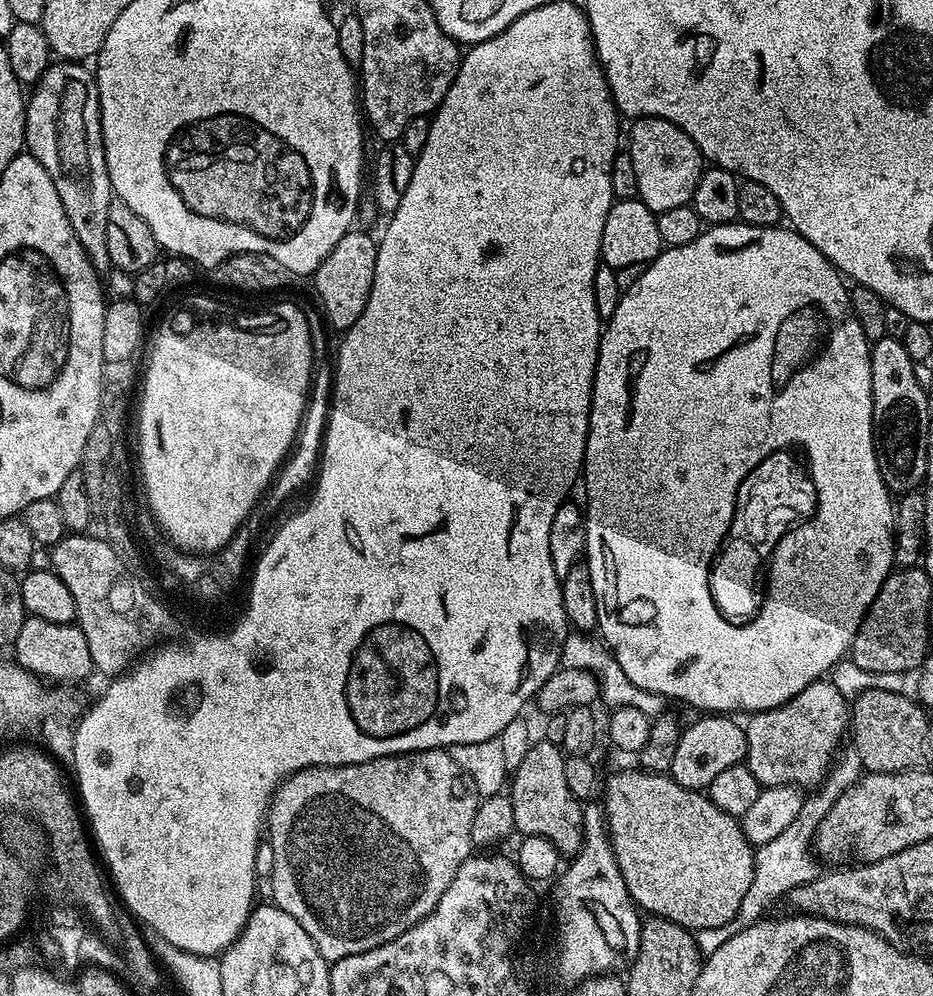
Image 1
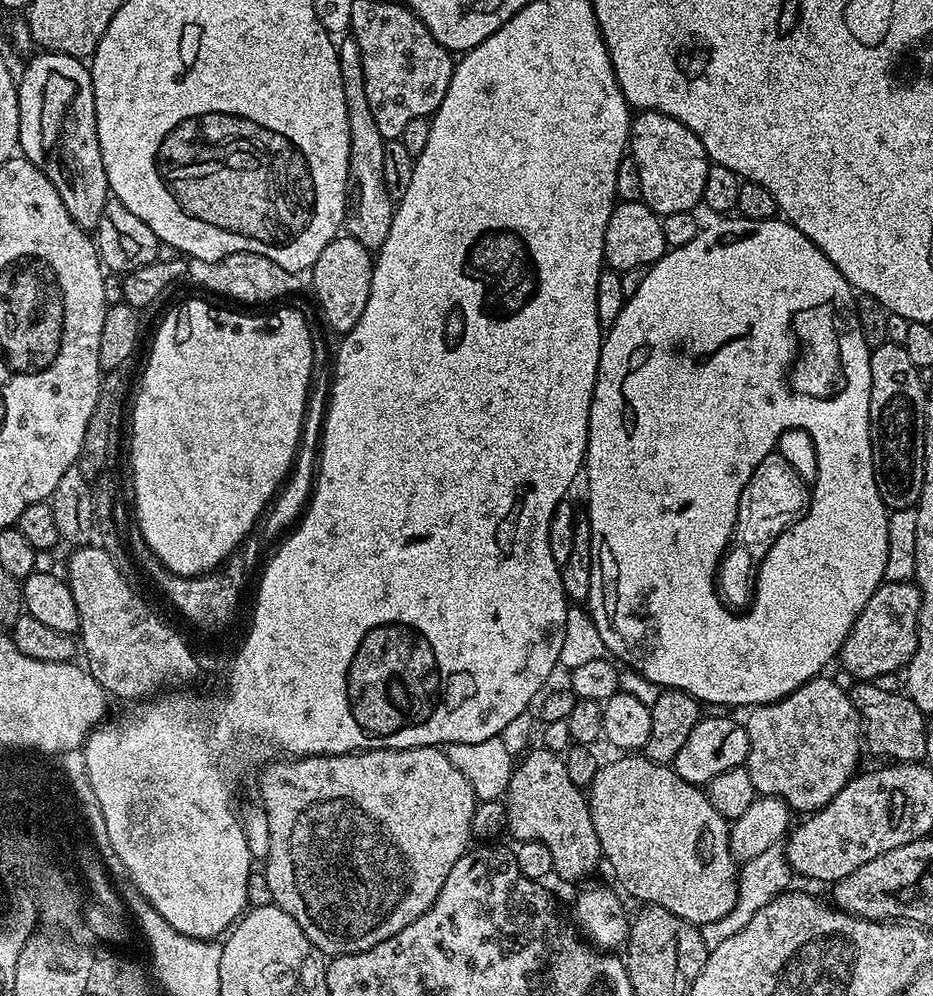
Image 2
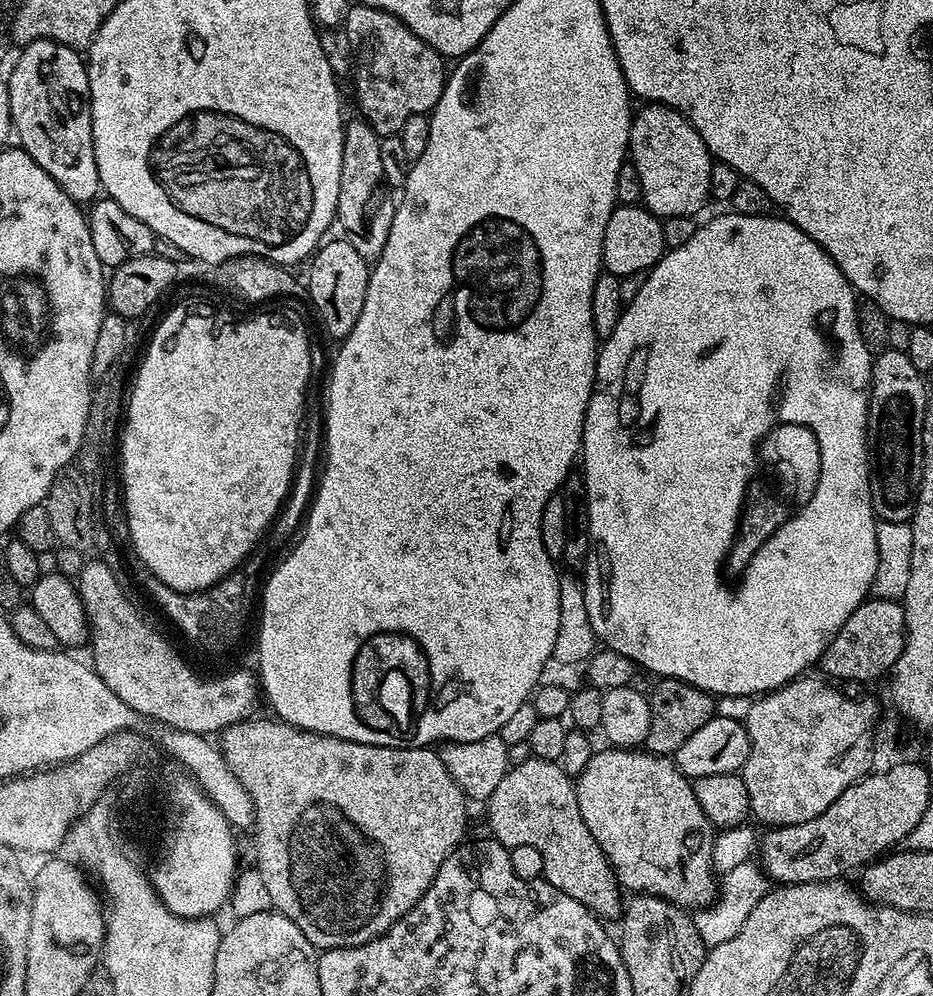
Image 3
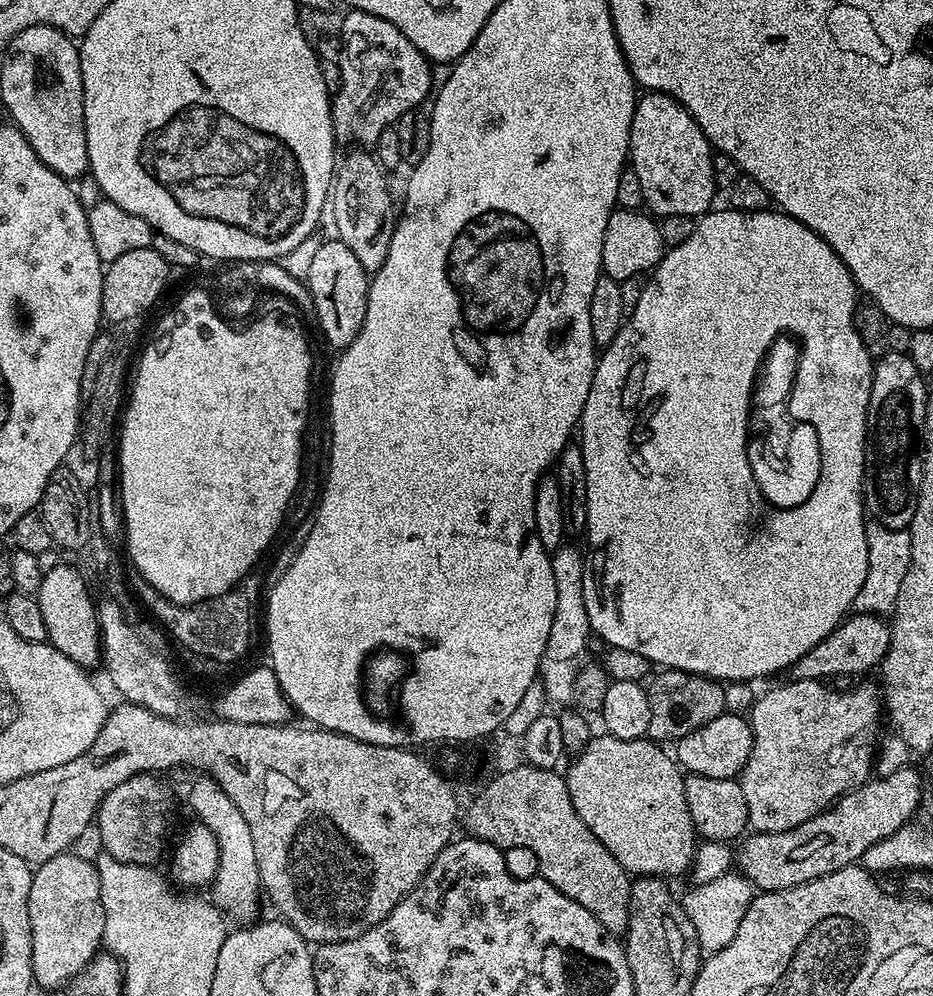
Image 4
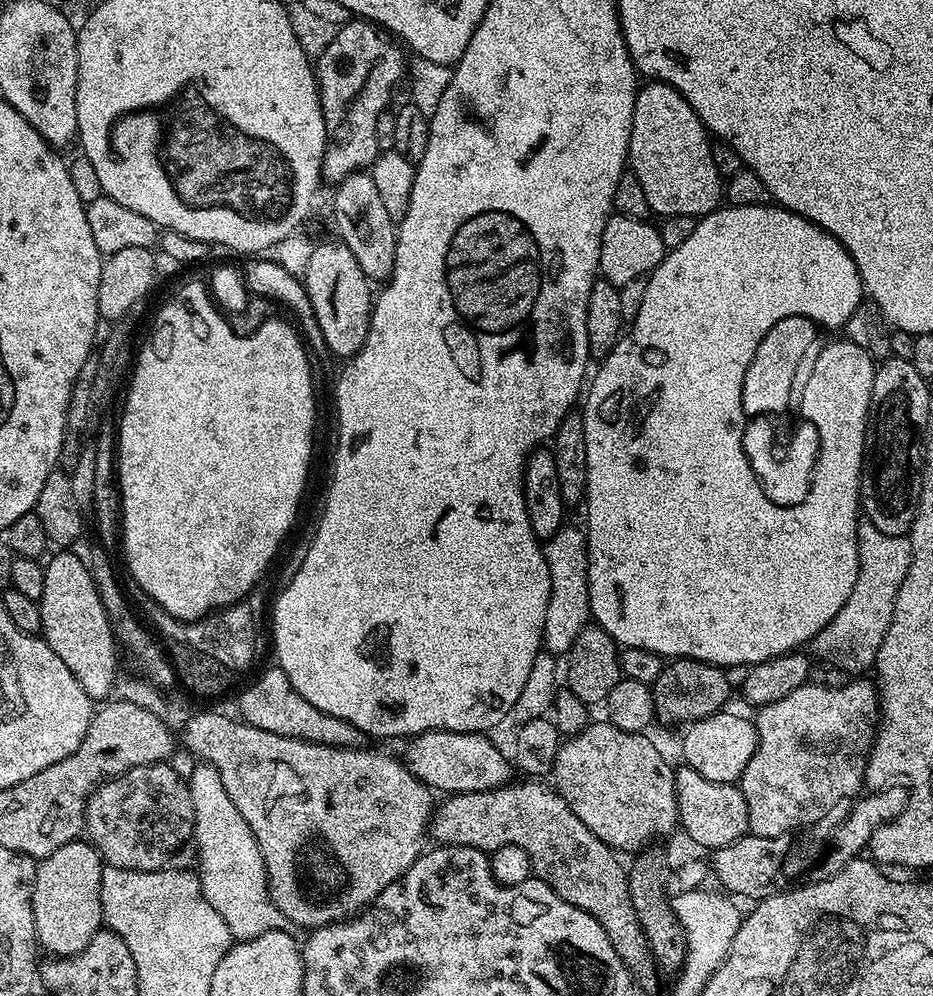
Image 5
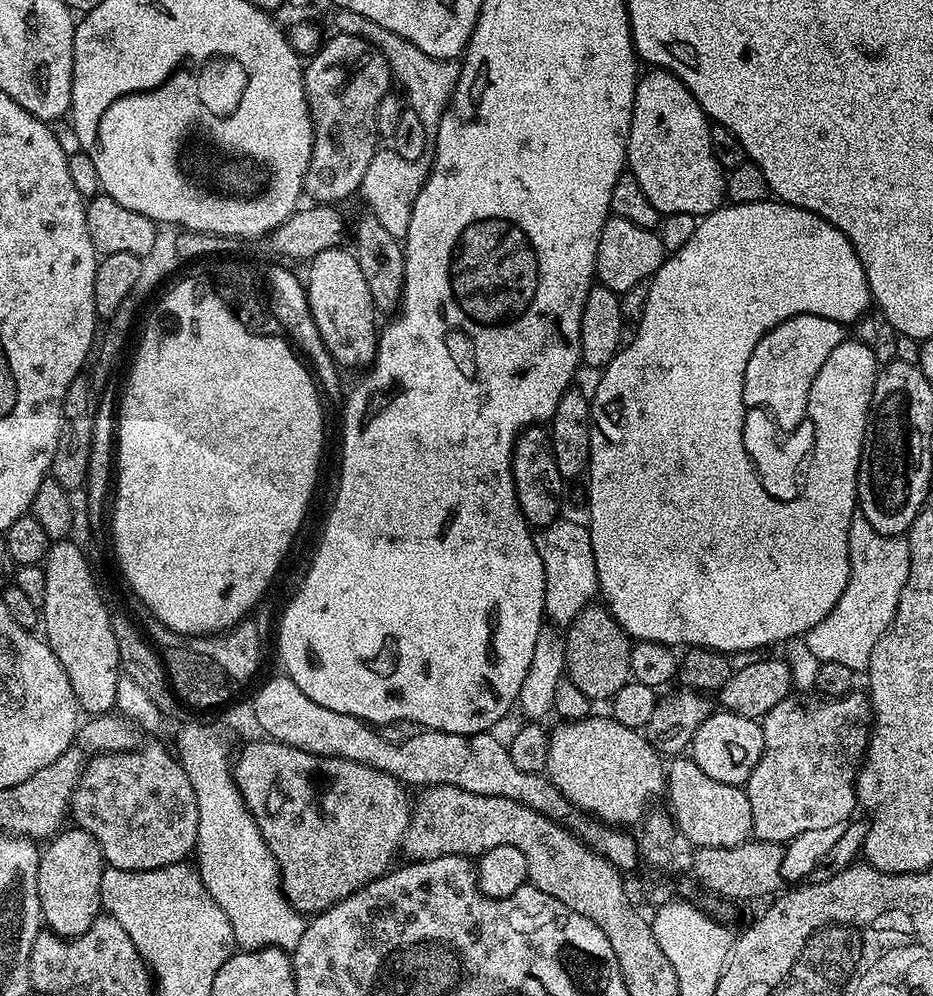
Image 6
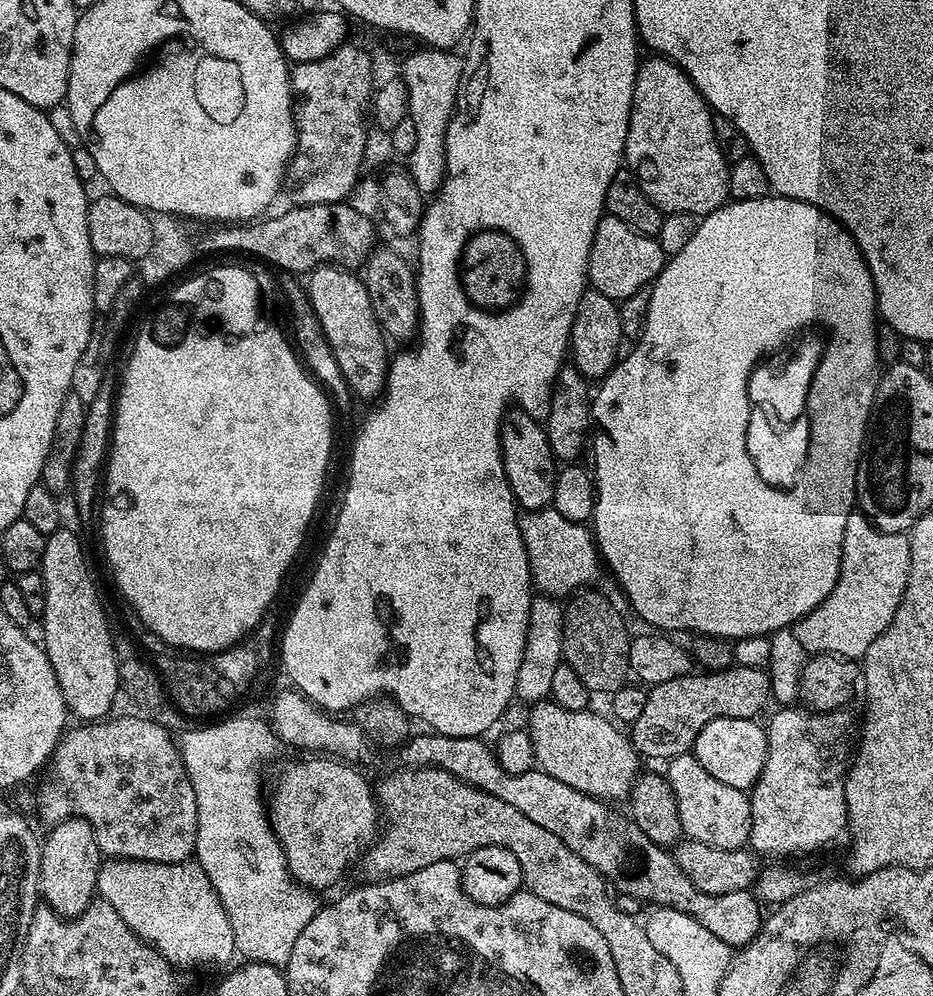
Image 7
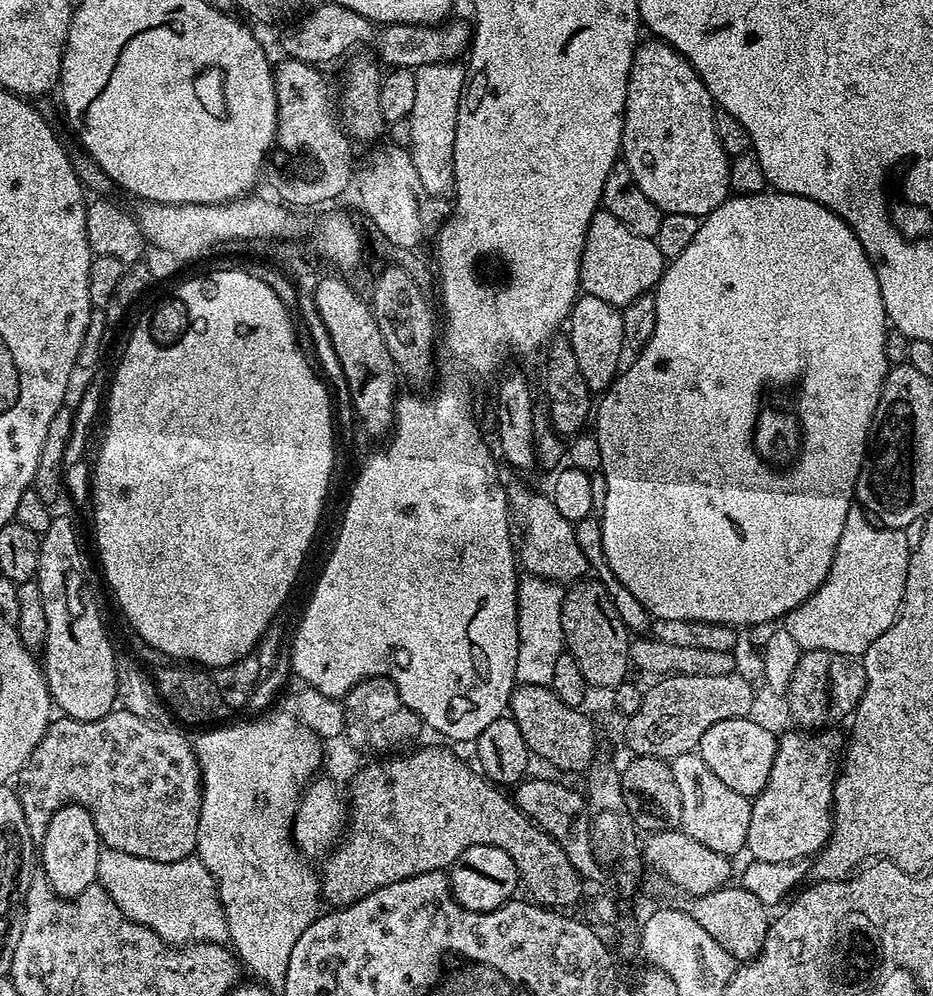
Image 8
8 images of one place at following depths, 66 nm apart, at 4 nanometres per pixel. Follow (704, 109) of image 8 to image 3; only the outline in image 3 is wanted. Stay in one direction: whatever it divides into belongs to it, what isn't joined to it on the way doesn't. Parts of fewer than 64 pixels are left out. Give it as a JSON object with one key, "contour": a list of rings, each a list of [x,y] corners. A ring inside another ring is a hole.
{"contour":[[[651,102],[643,107],[633,115],[628,139],[630,163],[638,170],[638,182],[642,186],[643,207],[661,218],[695,217],[696,211],[710,200],[710,170],[714,157],[708,153],[698,130],[694,130],[681,112]]]}

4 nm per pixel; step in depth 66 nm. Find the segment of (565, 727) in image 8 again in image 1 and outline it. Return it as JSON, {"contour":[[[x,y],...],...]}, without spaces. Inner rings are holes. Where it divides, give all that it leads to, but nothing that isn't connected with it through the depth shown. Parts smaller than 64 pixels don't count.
{"contour":[[[635,771],[614,773],[608,785],[602,788],[608,837],[612,839],[614,858],[633,904],[645,913],[661,916],[693,933],[730,922],[730,918],[738,914],[738,906],[742,906],[750,882],[754,882],[756,854],[753,845],[744,837],[741,821],[718,810],[703,791],[682,786],[671,775]]]}

